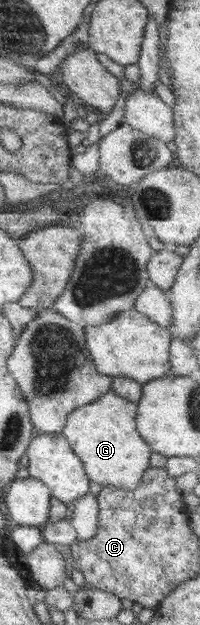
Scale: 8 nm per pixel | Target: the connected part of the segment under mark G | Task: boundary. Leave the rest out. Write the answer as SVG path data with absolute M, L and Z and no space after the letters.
M110 390L96 401L73 410L61 432L84 464L88 478L102 488L113 486L133 490L139 485L143 473L150 468L152 451L136 430L137 409L137 403Z

